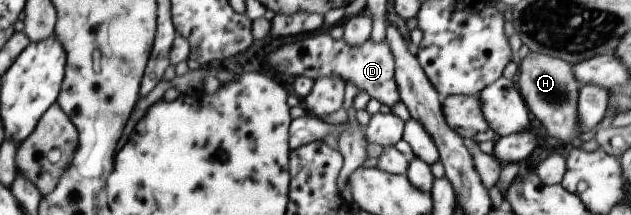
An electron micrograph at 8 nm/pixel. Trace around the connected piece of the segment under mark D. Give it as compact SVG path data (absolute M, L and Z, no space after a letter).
M327 32L305 34L303 39L277 46L267 56L267 64L278 77L284 74L303 76L315 82L319 78L337 76L343 82L353 82L358 91L365 92L367 96L390 109L400 100L394 82L394 59L385 40L373 42L371 38L367 38L361 46L349 46L347 42L343 42L343 38L334 40Z

